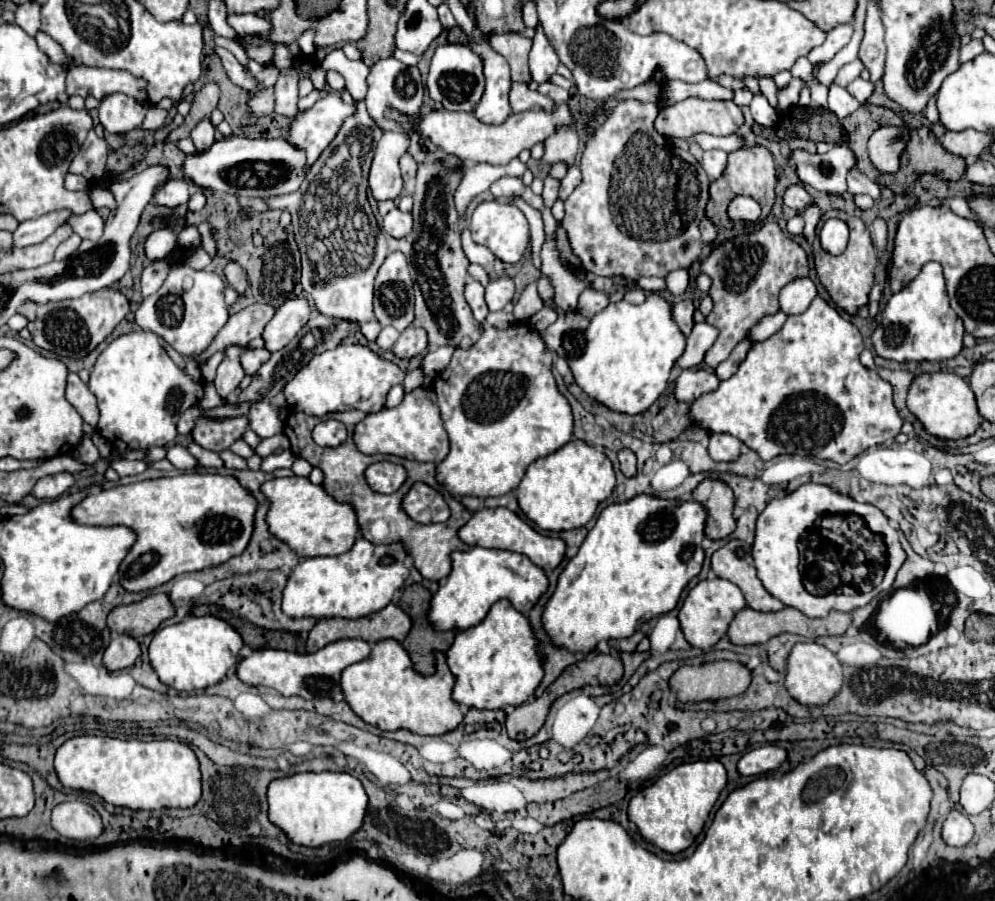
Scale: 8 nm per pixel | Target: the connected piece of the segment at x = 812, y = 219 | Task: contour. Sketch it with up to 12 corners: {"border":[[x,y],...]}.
{"border":[[813,202],[805,208],[805,238],[813,242],[821,208]]}

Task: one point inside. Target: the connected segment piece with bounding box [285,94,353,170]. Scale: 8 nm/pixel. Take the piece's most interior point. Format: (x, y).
(312, 130)

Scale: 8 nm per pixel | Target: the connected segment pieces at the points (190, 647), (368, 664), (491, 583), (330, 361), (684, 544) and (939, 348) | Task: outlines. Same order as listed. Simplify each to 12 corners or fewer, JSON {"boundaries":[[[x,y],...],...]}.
{"boundaries":[[[187,616],[149,644],[163,684],[191,692],[237,664],[241,634]],[[397,640],[347,666],[349,706],[381,730],[441,736],[463,722],[455,676],[413,668]],[[453,552],[431,600],[437,630],[467,630],[509,598],[529,610],[549,588],[517,552]],[[361,344],[285,386],[293,412],[379,412],[405,372]],[[707,508],[601,510],[543,612],[589,652],[671,612],[703,568]],[[939,262],[883,310],[875,354],[939,362],[963,348]]]}

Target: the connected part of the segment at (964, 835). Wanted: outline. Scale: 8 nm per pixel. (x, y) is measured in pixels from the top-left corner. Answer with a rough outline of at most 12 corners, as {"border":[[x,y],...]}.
{"border":[[951,810],[943,822],[943,840],[965,846],[973,838],[967,814]]}

